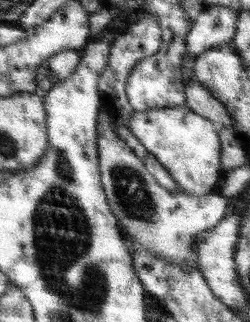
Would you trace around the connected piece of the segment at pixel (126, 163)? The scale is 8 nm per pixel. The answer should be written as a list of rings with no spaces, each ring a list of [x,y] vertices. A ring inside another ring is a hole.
[[[104,110],[100,115],[99,140],[99,144],[103,144],[103,184],[107,184],[107,196],[111,196],[115,212],[119,212],[119,221],[127,229],[128,240],[133,246],[143,246],[157,253],[171,265],[193,269],[198,262],[190,253],[191,242],[201,232],[222,222],[227,214],[228,197],[218,192],[197,196],[165,190],[146,170],[142,160],[110,128],[111,123],[113,120]]]

